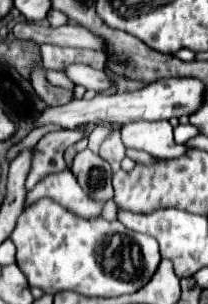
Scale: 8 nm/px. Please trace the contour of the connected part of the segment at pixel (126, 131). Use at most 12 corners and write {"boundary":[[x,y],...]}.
{"boundary":[[168,121],[122,125],[126,149],[160,159],[188,151],[178,145]]}

